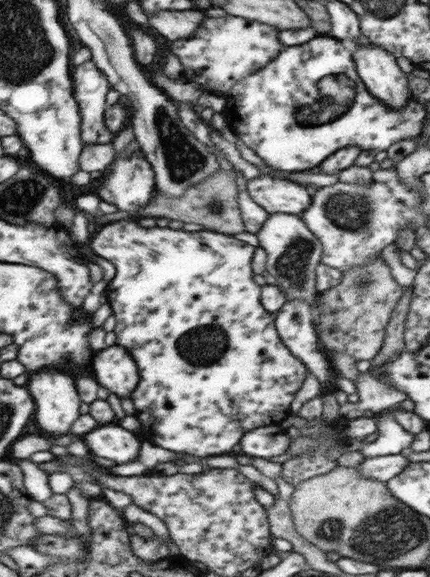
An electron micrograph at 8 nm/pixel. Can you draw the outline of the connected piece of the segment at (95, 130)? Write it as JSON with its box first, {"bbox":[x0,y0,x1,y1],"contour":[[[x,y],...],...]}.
{"bbox":[73,59,114,144],"contour":[[[89,59],[75,66],[73,78],[74,98],[82,113],[82,141],[87,144],[112,142],[114,134],[107,130],[103,120],[105,94],[110,89],[105,75]]]}

